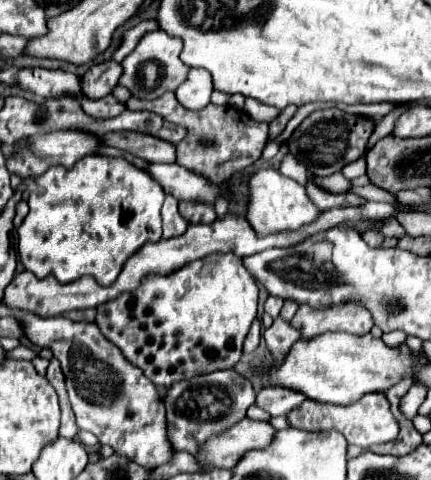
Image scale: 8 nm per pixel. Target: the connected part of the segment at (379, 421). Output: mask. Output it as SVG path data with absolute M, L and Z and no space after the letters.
M369 393L349 405L315 405L315 401L303 401L299 407L295 407L287 413L287 423L291 427L303 429L303 431L335 429L345 435L347 443L359 445L363 449L377 445L377 443L387 443L389 433L399 433L397 421L389 411L389 401L381 393Z

